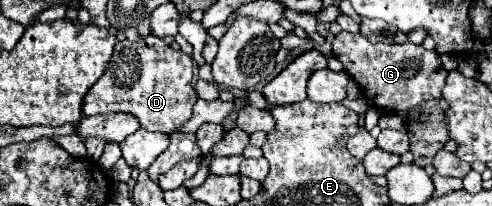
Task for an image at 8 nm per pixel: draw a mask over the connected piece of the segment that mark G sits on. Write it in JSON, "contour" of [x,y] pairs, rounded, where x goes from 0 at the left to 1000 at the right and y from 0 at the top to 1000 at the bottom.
{"contour":[[[691,155],[675,204],[675,252],[699,311],[699,340],[740,427],[748,505],[776,544],[837,534],[866,485],[898,476],[911,350],[902,340],[894,272],[854,214],[756,214],[736,165]]]}

